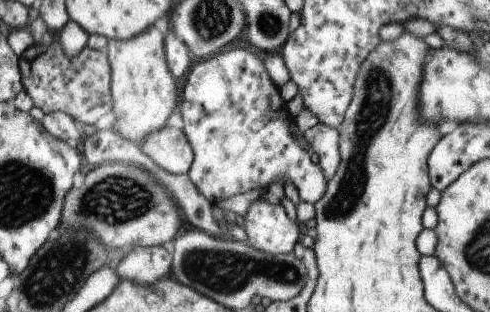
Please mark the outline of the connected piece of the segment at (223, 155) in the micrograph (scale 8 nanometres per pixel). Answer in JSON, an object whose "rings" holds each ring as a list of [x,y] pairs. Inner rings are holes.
{"rings":[[[234,49],[196,61],[183,98],[184,131],[195,153],[187,175],[211,203],[251,189],[266,190],[278,179],[291,179],[300,201],[315,204],[327,193],[329,179],[313,152],[296,145],[288,121],[293,109],[284,107],[282,95],[278,101],[278,86],[254,51]]]}

